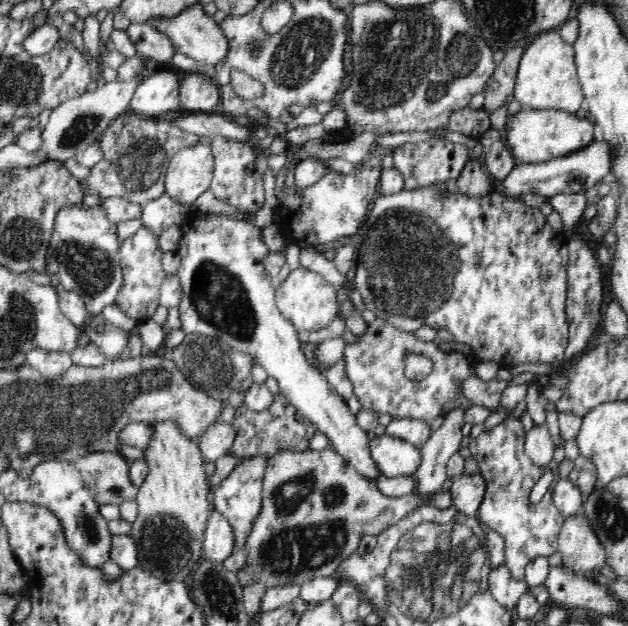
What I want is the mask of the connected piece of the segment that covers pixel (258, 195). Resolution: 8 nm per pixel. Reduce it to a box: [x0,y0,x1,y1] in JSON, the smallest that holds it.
[210,138,265,214]

